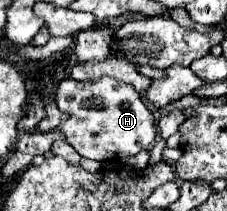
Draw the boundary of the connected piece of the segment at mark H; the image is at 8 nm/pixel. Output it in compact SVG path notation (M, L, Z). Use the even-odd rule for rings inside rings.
M100 78L100 80L62 80L56 92L56 104L68 118L60 124L66 142L90 160L128 158L140 150L150 150L158 136L154 114L144 106L140 94L126 82Z

